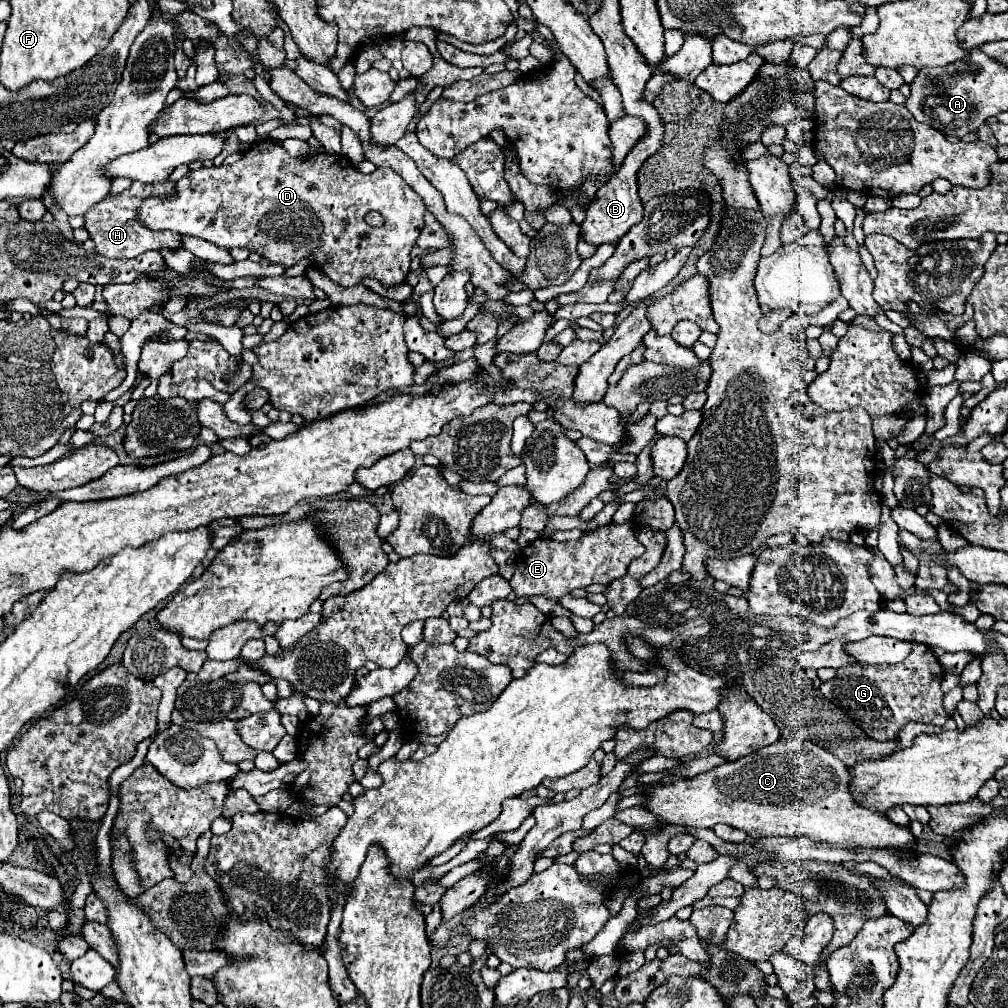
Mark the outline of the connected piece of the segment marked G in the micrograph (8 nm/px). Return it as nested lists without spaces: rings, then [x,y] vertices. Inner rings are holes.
[[[916,644],[908,660],[900,664],[852,664],[842,666],[836,676],[820,686],[820,692],[838,708],[842,708],[870,738],[896,740],[900,728],[908,722],[924,722],[944,726],[948,714],[944,710],[944,692],[940,682],[944,668],[938,664],[932,648]]]

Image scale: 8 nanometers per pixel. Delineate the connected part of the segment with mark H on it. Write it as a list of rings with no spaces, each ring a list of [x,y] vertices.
[[[132,182],[130,188],[126,188],[122,194],[114,194],[104,198],[100,204],[88,210],[84,214],[86,224],[84,228],[90,232],[90,238],[96,244],[96,252],[106,256],[106,258],[134,258],[146,250],[158,250],[158,248],[180,248],[180,234],[172,232],[154,232],[150,228],[144,228],[138,222],[136,210],[140,202],[146,196],[162,196],[162,194],[172,194],[174,184],[172,182],[160,182],[160,184],[140,184]]]

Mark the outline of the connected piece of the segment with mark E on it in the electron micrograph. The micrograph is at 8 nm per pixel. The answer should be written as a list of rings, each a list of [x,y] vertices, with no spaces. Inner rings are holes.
[[[608,524],[598,528],[598,532],[584,534],[576,542],[556,542],[548,538],[538,538],[516,556],[516,572],[510,586],[516,598],[522,596],[544,596],[558,600],[574,588],[584,588],[588,584],[610,584],[612,580],[626,574],[628,564],[640,558],[644,546],[636,540],[634,524]]]

